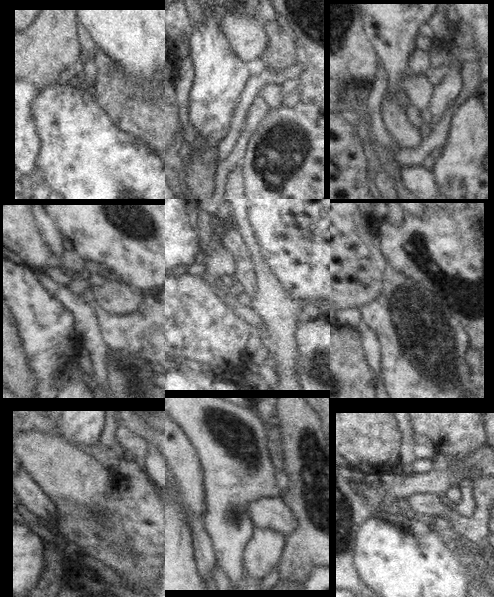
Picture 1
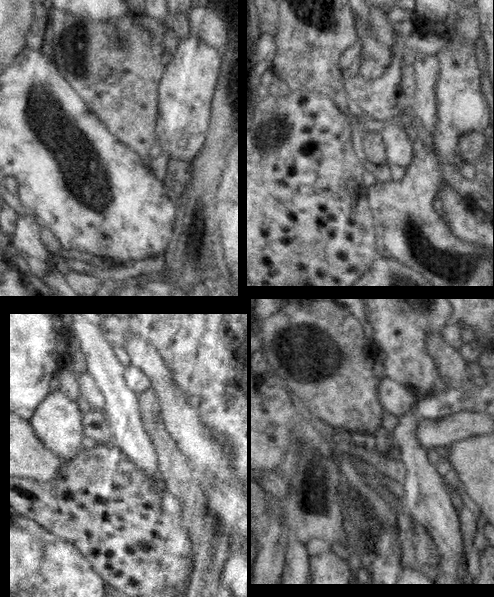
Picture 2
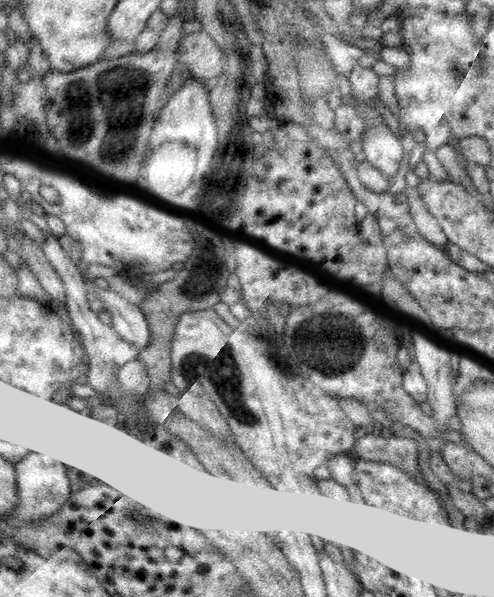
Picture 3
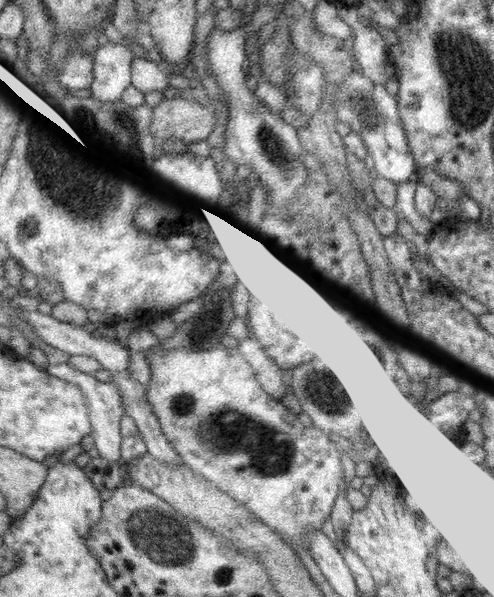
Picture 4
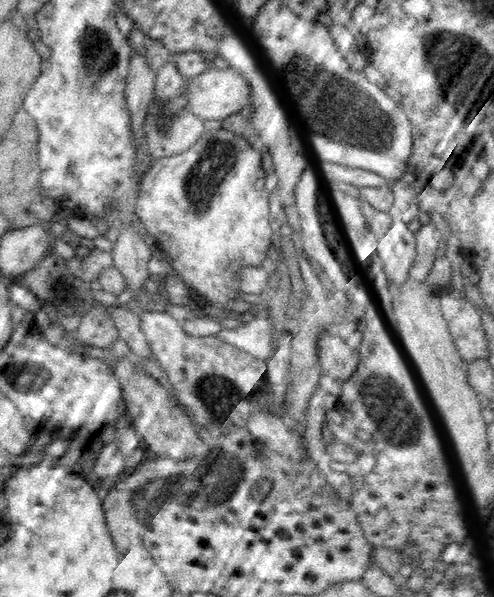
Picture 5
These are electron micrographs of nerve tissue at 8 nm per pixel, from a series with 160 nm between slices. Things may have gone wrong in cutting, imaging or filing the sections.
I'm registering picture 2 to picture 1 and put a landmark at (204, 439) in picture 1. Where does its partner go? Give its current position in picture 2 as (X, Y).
(194, 451)

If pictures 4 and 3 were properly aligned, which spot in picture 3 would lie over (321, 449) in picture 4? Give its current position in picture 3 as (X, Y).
(316, 401)

